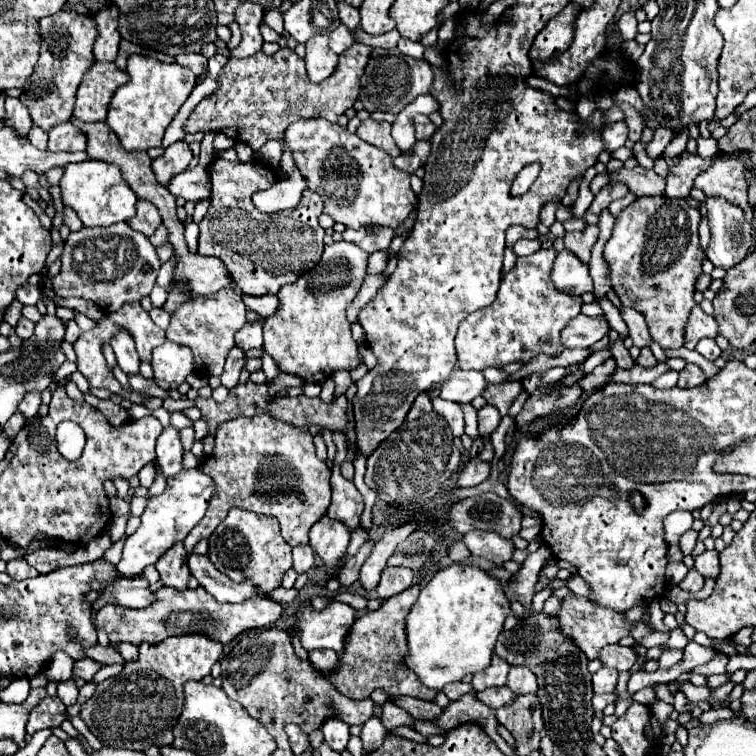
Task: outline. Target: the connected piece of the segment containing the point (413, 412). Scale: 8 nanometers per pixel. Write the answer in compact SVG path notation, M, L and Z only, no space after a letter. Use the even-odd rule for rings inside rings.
M420 394L416 400L414 400L414 404L412 404L412 408L410 408L410 412L408 412L408 416L406 416L406 422L412 422L412 420L418 420L422 414L428 414L432 410L432 404L430 404L430 398L428 398L428 394Z

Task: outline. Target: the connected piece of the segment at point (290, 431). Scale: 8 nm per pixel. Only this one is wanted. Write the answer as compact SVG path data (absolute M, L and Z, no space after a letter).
M260 414L260 416L252 416L252 418L238 416L234 420L220 424L220 428L216 432L216 448L204 460L200 470L204 474L212 476L212 480L216 482L216 492L208 504L204 518L184 538L184 546L186 546L188 554L192 554L198 540L208 538L216 530L216 526L226 518L228 510L234 506L238 506L242 510L256 512L256 514L274 516L280 522L280 532L290 546L308 544L308 532L310 532L312 524L324 516L324 512L328 510L328 500L332 498L330 468L326 466L326 462L316 458L316 448L312 444L310 432L304 432L304 430L298 430L290 424L274 420L268 414Z

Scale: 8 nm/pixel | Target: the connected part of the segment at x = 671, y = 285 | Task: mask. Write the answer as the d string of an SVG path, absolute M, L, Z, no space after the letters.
M644 196L622 210L604 246L614 292L624 306L644 314L652 340L664 350L680 350L684 346L684 328L696 306L692 298L694 282L702 274L704 260L698 244L698 224L700 212L690 208L686 200Z

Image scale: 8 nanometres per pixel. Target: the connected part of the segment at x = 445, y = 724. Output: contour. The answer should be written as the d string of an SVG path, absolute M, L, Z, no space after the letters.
M474 692L460 696L458 700L452 700L438 718L432 720L434 726L440 726L444 730L456 728L462 722L472 722L478 720L480 724L484 724L484 730L488 732L488 736L492 736L496 740L496 744L504 742L504 738L498 734L498 720L492 708L480 704L480 700L476 700Z

